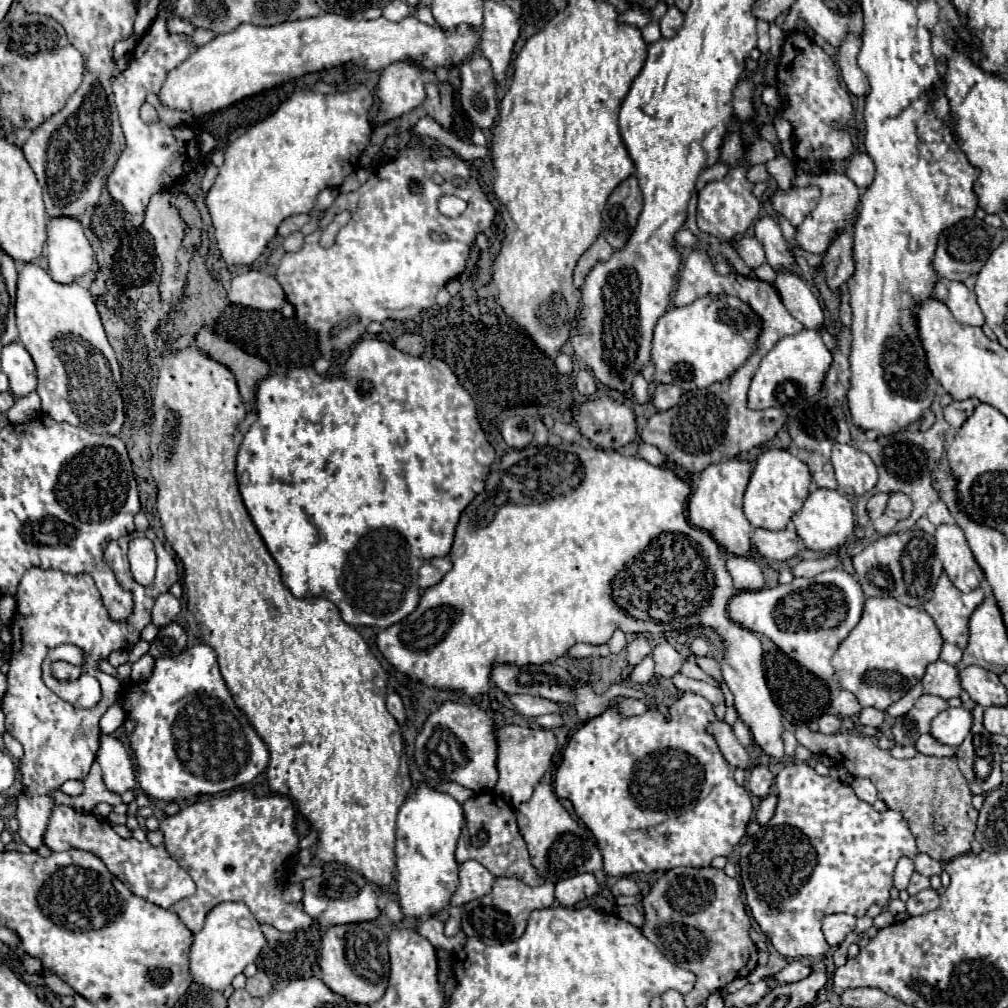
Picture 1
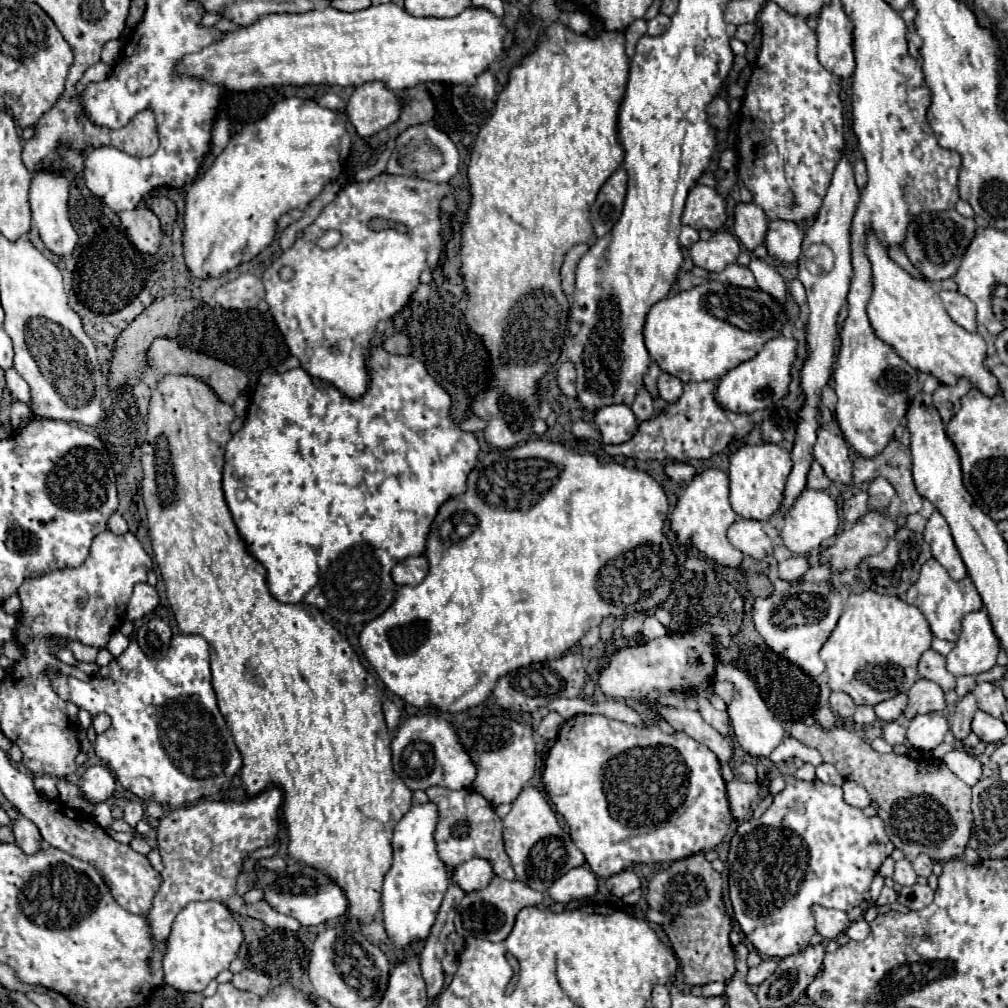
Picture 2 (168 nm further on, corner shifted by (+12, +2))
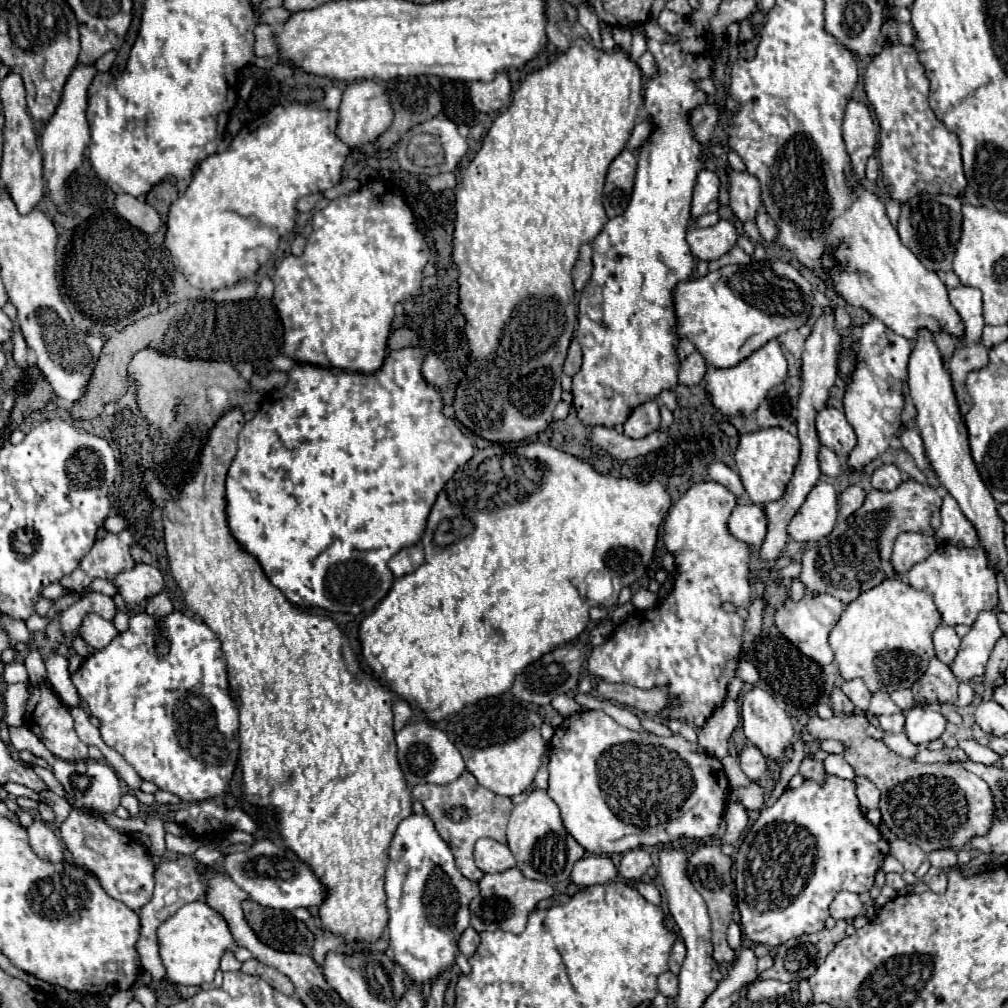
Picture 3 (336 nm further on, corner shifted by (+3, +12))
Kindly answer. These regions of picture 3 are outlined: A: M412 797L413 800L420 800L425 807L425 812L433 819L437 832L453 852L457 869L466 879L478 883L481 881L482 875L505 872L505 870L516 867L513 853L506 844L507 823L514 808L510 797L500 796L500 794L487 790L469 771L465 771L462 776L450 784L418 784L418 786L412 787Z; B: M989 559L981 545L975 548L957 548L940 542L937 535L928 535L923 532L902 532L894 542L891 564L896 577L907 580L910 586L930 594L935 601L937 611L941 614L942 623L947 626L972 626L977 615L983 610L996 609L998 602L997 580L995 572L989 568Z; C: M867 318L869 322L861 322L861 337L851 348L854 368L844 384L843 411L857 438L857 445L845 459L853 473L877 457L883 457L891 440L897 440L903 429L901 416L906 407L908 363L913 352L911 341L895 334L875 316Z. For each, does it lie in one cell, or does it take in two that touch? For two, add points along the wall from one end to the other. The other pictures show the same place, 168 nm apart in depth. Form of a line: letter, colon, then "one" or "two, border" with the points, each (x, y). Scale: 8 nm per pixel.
A: two, border (505, 844), (496, 839), (482, 837), (473, 846), (473, 861), (482, 874)
B: two, border (941, 542), (928, 556), (917, 563), (905, 575), (905, 578)
C: one

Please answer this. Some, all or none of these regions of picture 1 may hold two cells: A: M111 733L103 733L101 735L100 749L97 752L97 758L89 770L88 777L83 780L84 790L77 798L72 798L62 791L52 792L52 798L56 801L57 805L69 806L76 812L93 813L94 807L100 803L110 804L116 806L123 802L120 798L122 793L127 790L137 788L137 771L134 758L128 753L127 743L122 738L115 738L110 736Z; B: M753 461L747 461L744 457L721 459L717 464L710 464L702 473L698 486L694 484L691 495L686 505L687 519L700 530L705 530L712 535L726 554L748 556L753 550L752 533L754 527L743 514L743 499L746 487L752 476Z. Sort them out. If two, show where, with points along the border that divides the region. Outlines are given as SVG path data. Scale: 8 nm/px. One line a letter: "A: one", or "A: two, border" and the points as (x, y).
A: two, border (96, 760), (103, 782), (110, 790), (119, 795)
B: one

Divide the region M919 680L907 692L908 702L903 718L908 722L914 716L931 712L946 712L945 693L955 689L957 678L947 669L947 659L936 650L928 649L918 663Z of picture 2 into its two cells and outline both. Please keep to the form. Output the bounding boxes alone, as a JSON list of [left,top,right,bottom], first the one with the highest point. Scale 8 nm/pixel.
[[918,649,957,691],[903,678,948,722]]

